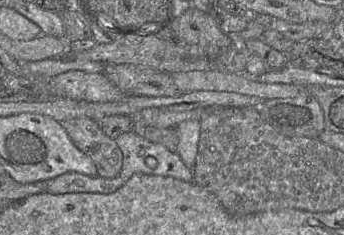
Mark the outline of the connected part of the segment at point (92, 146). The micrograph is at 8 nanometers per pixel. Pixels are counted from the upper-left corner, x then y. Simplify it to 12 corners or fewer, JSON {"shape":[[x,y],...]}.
{"shape":[[97,122],[59,123],[95,164],[98,176],[120,173],[121,149]]}

